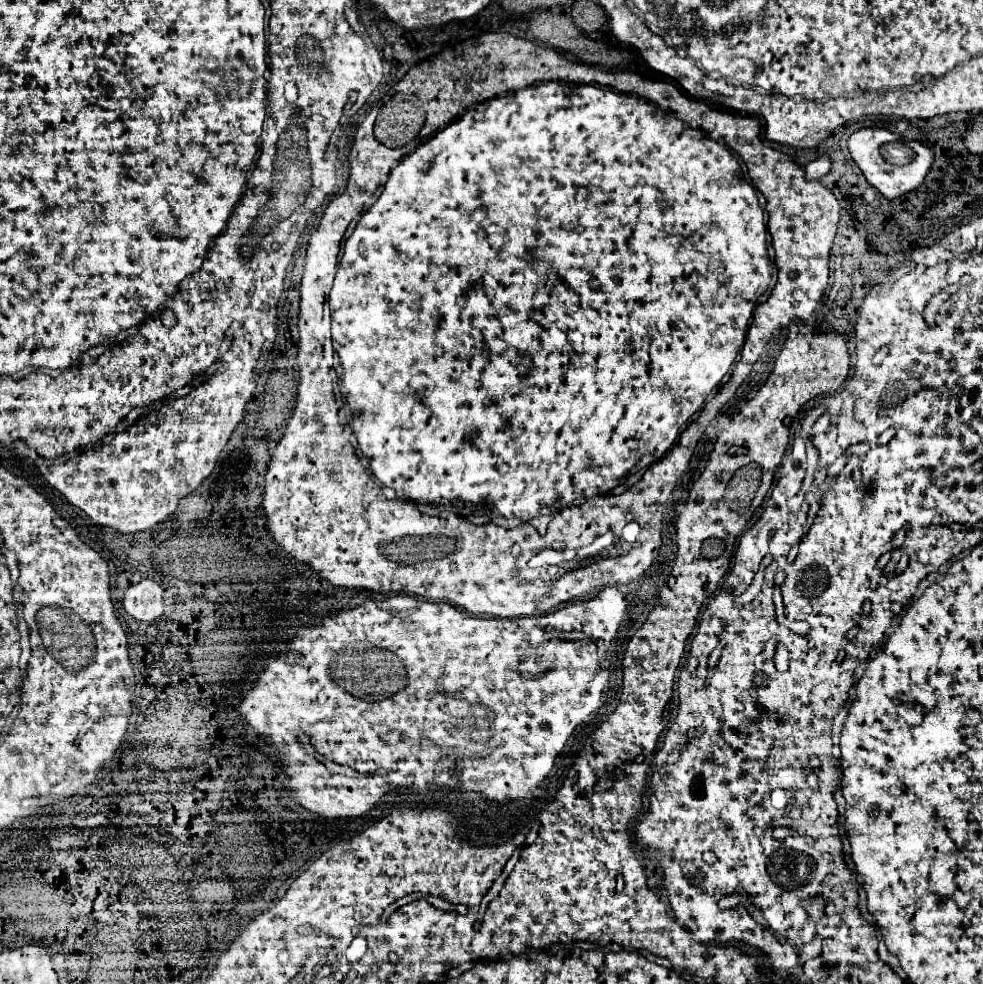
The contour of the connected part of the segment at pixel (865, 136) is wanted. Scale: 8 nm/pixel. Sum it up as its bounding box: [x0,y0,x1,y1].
[848,128,934,200]

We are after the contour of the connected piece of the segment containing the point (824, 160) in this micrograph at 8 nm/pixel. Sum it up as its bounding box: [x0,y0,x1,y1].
[806,156,830,180]

